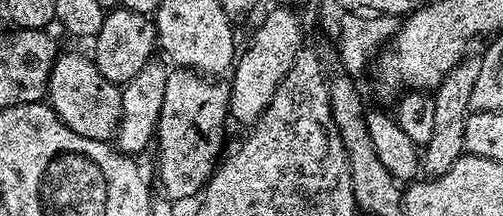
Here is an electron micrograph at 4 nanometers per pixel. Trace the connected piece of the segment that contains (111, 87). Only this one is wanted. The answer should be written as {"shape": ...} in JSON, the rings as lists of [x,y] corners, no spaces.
{"shape":[[[64,52],[56,60],[55,66],[51,68],[49,78],[49,104],[57,116],[62,117],[66,125],[77,135],[85,135],[85,139],[97,139],[98,141],[110,142],[114,138],[115,131],[119,127],[121,115],[121,89],[113,84],[101,71],[97,71],[94,60],[90,56],[82,57],[79,53]]]}

